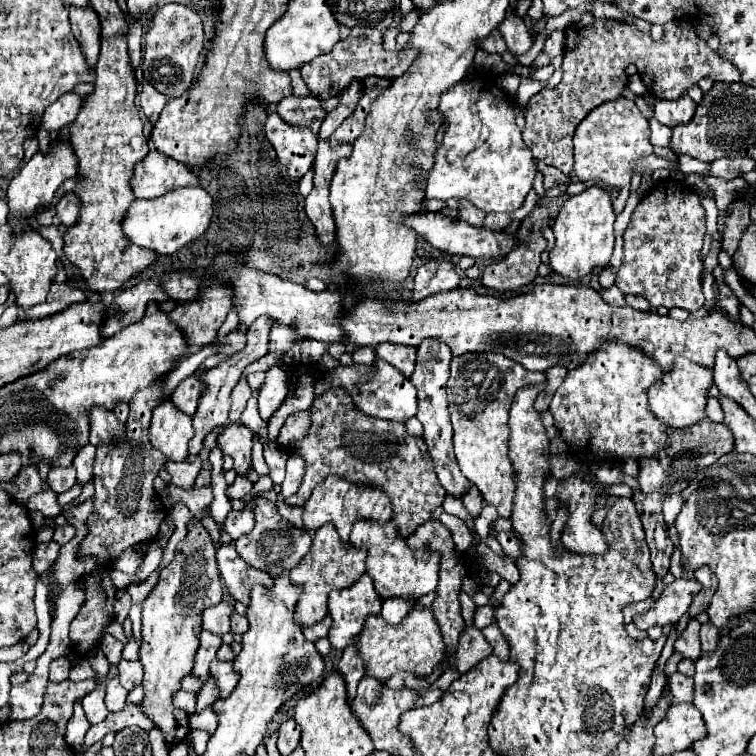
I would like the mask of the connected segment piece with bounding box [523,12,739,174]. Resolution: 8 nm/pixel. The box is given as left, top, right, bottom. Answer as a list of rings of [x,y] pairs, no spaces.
[[[585,12],[579,22],[573,22],[565,28],[565,52],[563,52],[563,80],[555,88],[545,88],[537,92],[527,106],[525,112],[525,128],[523,128],[523,140],[531,148],[533,158],[543,160],[549,166],[559,168],[563,174],[569,174],[573,170],[573,132],[577,124],[593,110],[597,104],[603,104],[605,100],[615,100],[617,96],[623,94],[627,88],[627,66],[637,64],[639,76],[643,78],[647,90],[655,98],[667,98],[675,100],[687,92],[689,86],[697,84],[703,76],[711,76],[715,82],[739,82],[739,72],[737,68],[719,58],[715,50],[711,50],[705,40],[699,40],[695,34],[695,28],[687,22],[668,22],[664,26],[663,40],[653,42],[649,34],[639,32],[635,26],[617,22],[617,20],[599,20],[591,12]]]

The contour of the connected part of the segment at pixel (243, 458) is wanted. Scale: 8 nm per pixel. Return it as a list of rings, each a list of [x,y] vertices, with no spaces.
[[[229,422],[217,434],[217,446],[223,454],[229,454],[235,460],[235,470],[239,476],[245,476],[247,468],[251,466],[251,442],[253,432],[243,426],[241,422]]]

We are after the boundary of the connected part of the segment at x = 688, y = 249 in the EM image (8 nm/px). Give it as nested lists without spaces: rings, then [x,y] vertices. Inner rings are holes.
[[[667,182],[647,194],[623,234],[623,262],[615,278],[615,286],[623,294],[639,294],[659,308],[685,308],[689,312],[705,304],[701,292],[701,246],[705,236],[705,210],[693,188]]]

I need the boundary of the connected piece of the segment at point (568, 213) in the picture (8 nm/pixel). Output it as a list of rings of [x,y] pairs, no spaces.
[[[589,186],[581,194],[571,196],[563,204],[553,224],[555,246],[549,252],[551,268],[559,272],[561,276],[577,280],[587,274],[593,274],[595,268],[607,266],[613,254],[613,244],[615,244],[613,222],[615,222],[615,212],[613,212],[609,194],[603,188]]]

